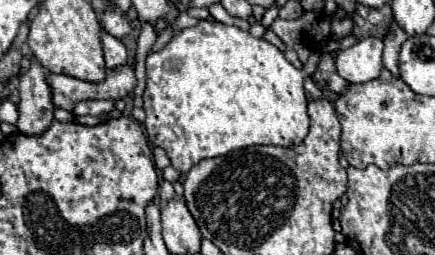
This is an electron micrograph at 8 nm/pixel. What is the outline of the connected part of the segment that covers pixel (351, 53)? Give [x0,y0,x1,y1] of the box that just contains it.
[335,37,383,83]

